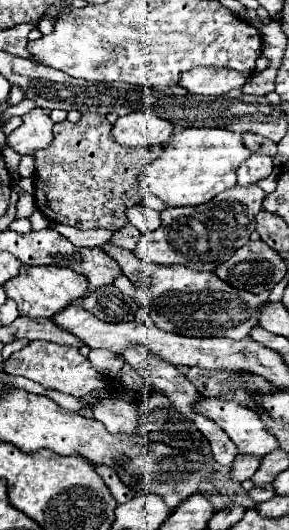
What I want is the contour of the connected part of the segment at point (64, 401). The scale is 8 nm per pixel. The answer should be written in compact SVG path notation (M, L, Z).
M45 389L45 395L47 397L53 397L63 409L67 411L79 411L83 405L79 403L79 399L71 397L71 395L65 395L65 393L59 393L59 391L51 391L51 389Z

